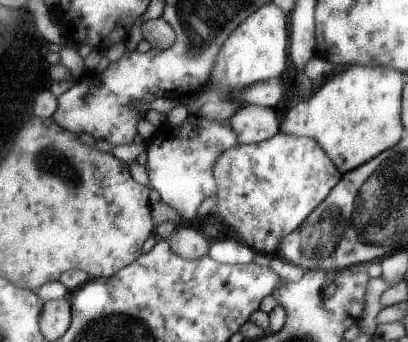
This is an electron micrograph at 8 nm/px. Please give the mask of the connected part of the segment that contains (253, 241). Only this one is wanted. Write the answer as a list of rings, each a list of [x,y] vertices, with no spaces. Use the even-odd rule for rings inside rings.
[[[278,131],[268,140],[256,144],[234,145],[217,156],[213,164],[213,177],[216,183],[216,204],[213,214],[234,230],[240,240],[256,253],[274,256],[279,244],[290,235],[329,195],[333,186],[340,180],[340,173],[330,157],[308,137],[295,137]]]

